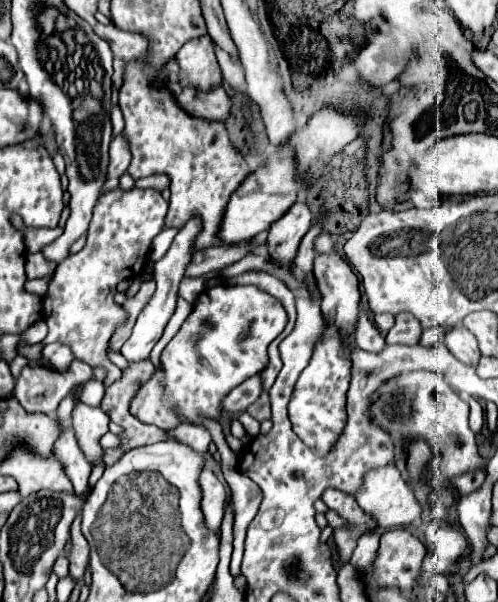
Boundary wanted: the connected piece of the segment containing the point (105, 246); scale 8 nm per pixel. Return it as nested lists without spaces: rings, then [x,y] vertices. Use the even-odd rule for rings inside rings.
[[[115,188],[101,194],[93,210],[85,248],[79,254],[71,254],[57,266],[49,292],[43,300],[49,332],[41,344],[65,344],[71,348],[75,358],[85,360],[89,366],[103,366],[107,370],[105,386],[121,376],[121,370],[107,360],[107,342],[115,326],[125,318],[121,306],[113,302],[115,286],[121,280],[139,276],[145,270],[145,266],[135,264],[147,258],[151,240],[165,228],[167,210],[169,202],[165,202],[161,192],[153,188]]]

